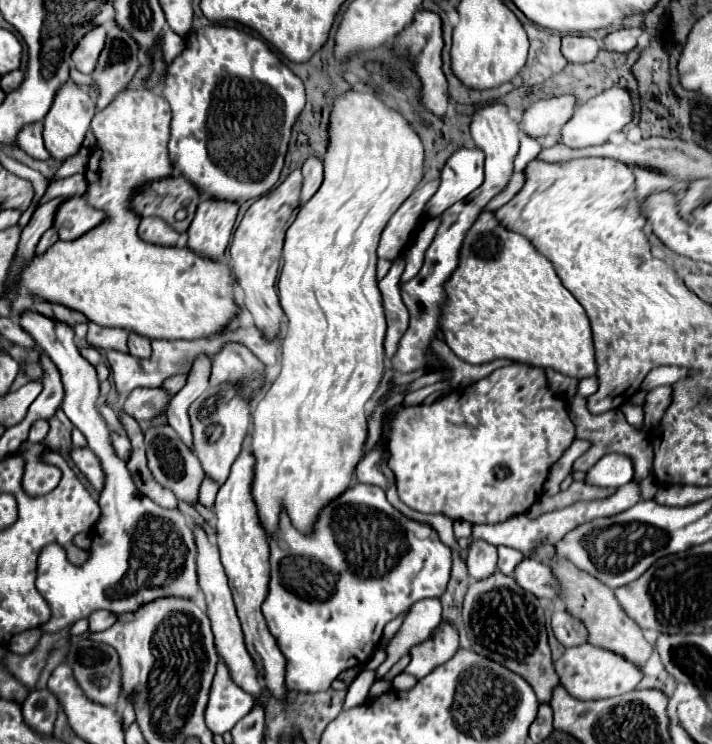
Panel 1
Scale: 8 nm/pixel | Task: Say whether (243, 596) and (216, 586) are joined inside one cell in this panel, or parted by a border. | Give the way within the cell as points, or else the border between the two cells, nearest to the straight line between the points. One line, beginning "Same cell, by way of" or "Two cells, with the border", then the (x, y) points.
Two cells, with the border (217, 545), (220, 553), (220, 562), (224, 567), (228, 586), (236, 607), (236, 614), (242, 627), (245, 645), (259, 674)

